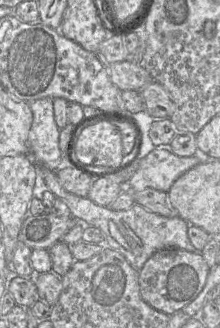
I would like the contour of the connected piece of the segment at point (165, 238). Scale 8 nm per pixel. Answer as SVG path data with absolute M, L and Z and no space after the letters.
M40 167L40 170L43 172L43 178L48 189L56 198L61 198L65 202L70 210L71 217L85 226L99 228L104 234L105 246L123 255L137 271L154 253L162 249L176 248L197 252L188 238L189 223L179 216L168 218L137 204L126 210L112 210L109 207L97 205L87 197L80 197L67 192L61 186L56 171L42 167Z

